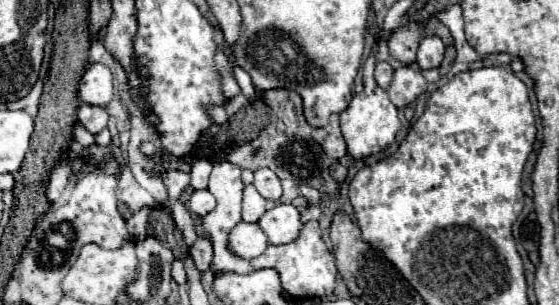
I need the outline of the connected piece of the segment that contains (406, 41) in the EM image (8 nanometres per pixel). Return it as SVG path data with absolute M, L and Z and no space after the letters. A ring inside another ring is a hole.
M409 19L405 25L401 25L397 31L393 31L389 37L387 37L387 43L389 43L389 53L409 65L415 61L415 51L419 47L419 41L421 41L421 33L419 33L419 25Z

